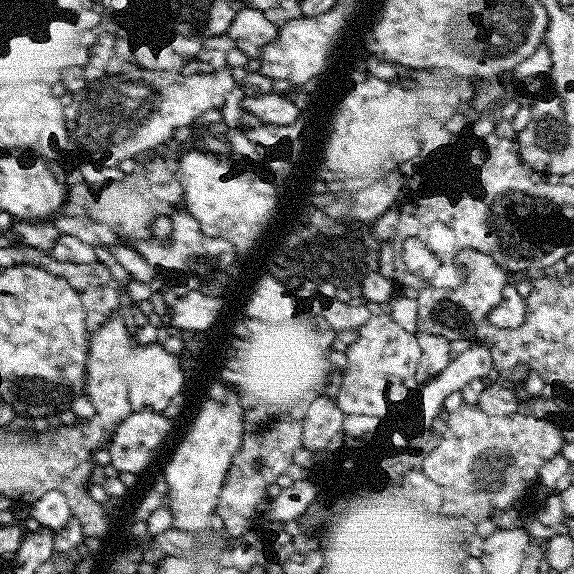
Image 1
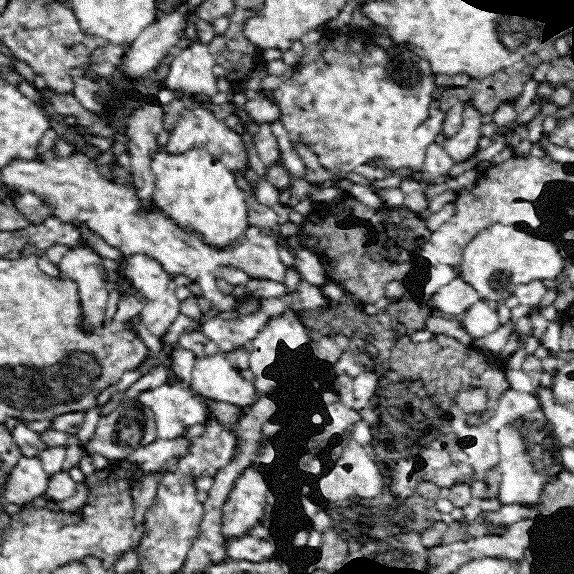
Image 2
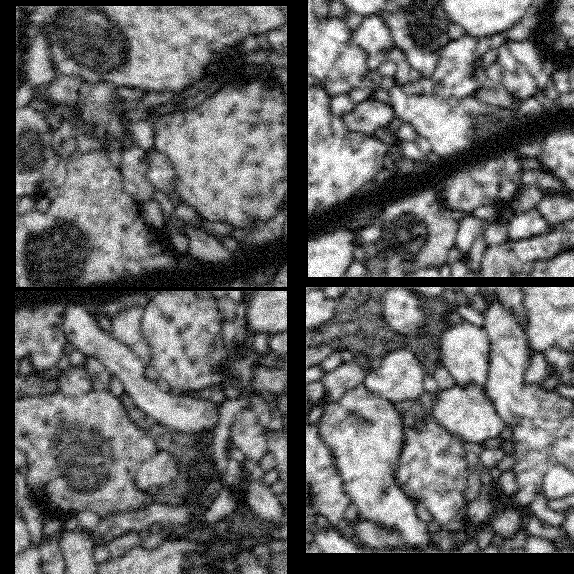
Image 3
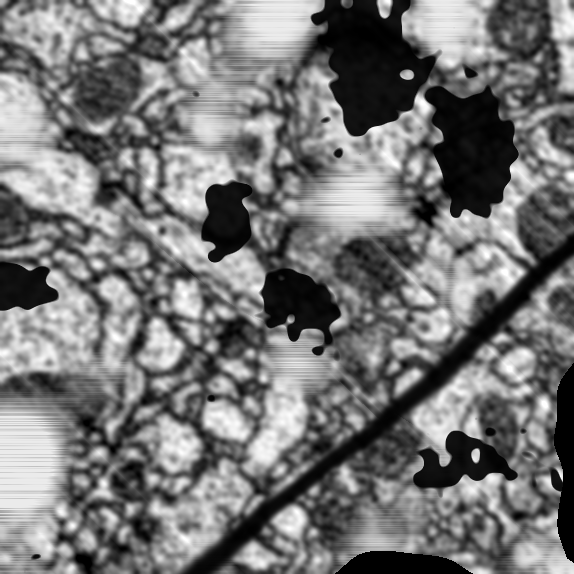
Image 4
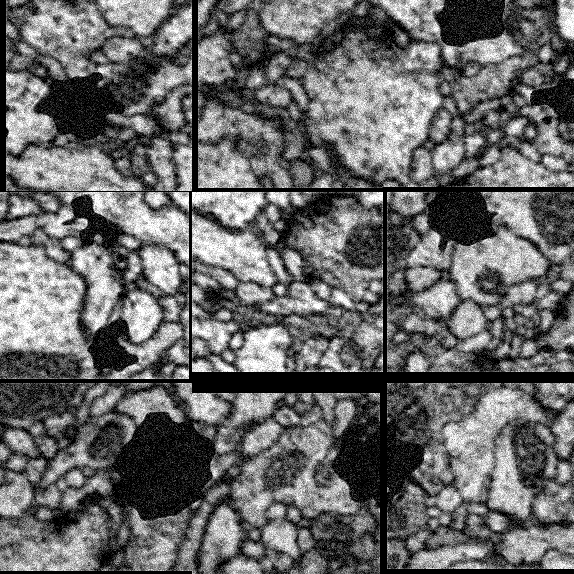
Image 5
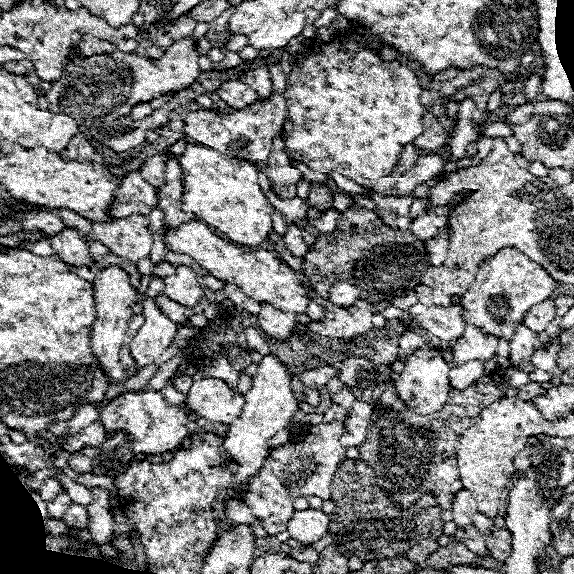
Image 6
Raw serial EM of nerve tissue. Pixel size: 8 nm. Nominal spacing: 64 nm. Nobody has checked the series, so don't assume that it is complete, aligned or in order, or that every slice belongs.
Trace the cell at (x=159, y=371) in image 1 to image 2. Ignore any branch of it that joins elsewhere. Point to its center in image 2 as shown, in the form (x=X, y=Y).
(x=160, y=307)

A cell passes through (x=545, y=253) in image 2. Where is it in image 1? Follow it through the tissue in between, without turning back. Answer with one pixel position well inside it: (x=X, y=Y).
(x=455, y=314)

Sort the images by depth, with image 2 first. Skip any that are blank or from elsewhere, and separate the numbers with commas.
2, 5, 4, 6, 1, 3

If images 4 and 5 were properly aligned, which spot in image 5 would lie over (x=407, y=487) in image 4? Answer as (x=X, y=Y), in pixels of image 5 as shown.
(x=409, y=485)

